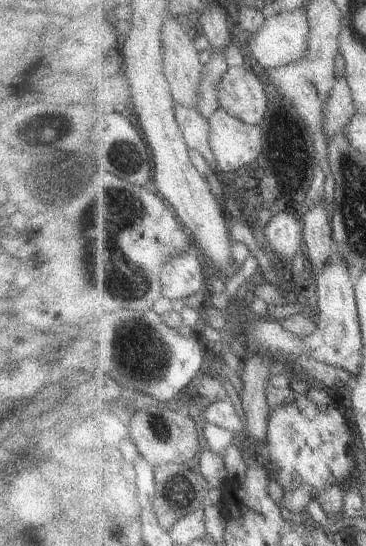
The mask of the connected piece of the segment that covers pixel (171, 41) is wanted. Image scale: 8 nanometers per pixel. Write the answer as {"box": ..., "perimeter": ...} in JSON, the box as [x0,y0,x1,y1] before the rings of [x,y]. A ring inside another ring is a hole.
{"box":[163,22,205,109],"perimeter":[[[174,22],[165,24],[163,30],[165,40],[165,73],[176,102],[196,109],[201,99],[199,95],[205,64],[200,60],[201,52],[194,44],[195,37],[190,33],[192,31],[189,31],[189,28],[184,23],[179,22],[177,26]]]}

